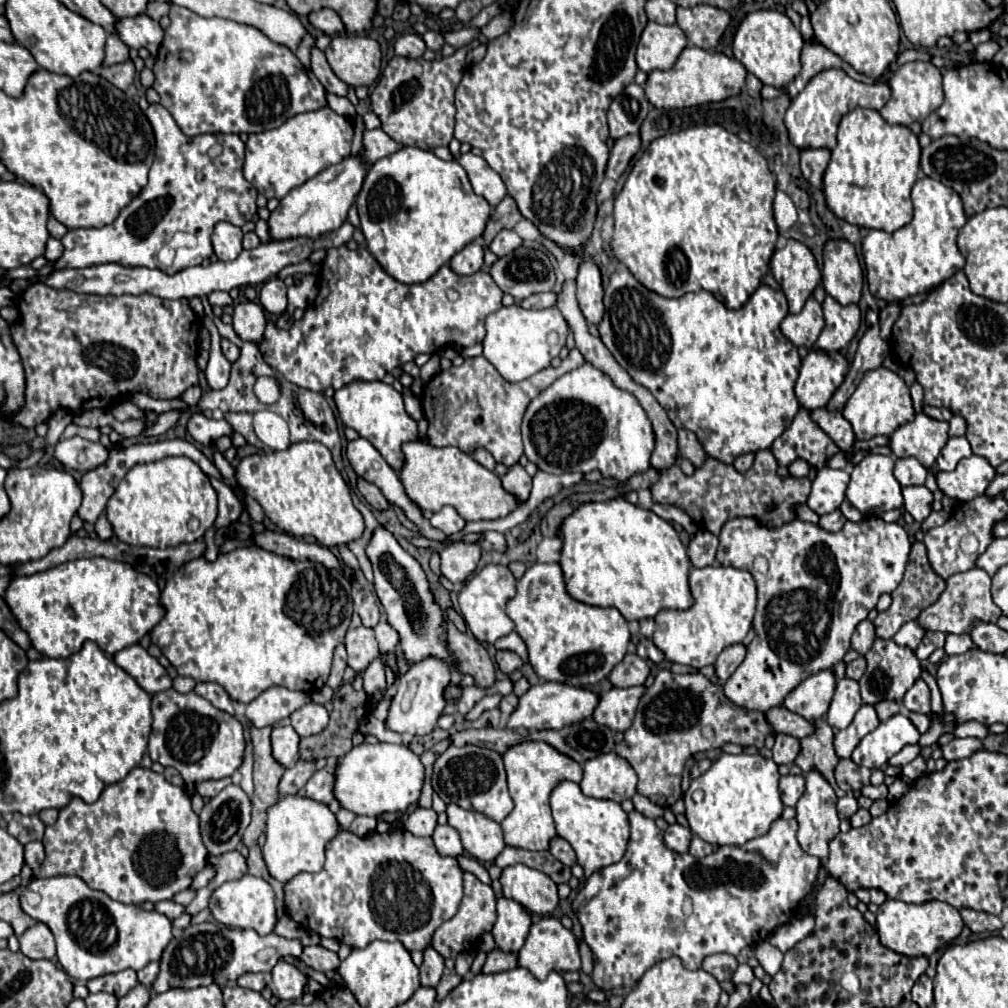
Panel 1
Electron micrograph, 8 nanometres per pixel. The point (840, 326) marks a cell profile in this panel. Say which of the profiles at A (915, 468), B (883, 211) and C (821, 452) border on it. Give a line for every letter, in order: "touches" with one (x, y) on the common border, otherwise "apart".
A: apart
B: apart
C: apart

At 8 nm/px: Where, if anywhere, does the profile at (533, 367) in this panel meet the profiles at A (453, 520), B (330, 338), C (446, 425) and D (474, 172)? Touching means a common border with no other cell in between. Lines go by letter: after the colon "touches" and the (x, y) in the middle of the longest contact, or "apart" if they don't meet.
A: apart
B: touches (484, 322)
C: touches (506, 379)
D: apart

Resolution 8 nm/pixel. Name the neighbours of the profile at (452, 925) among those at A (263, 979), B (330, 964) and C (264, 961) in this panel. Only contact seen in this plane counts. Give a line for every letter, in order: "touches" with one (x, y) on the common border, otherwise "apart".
A: apart
B: apart
C: apart

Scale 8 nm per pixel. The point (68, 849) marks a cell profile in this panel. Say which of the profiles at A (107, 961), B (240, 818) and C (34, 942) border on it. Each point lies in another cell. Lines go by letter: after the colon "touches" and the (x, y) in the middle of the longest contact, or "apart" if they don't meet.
A: touches (90, 887)
B: touches (201, 836)
C: apart

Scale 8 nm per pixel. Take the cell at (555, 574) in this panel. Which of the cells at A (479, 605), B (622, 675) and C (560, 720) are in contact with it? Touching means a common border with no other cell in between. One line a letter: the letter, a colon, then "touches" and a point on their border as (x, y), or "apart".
A: touches (506, 604)
B: touches (616, 664)
C: touches (564, 683)

